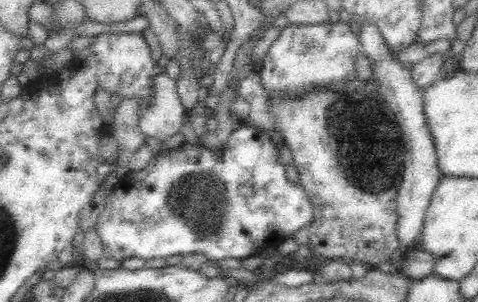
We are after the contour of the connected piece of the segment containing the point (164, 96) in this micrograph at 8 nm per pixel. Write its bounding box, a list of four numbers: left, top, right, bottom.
[138,70,186,144]

